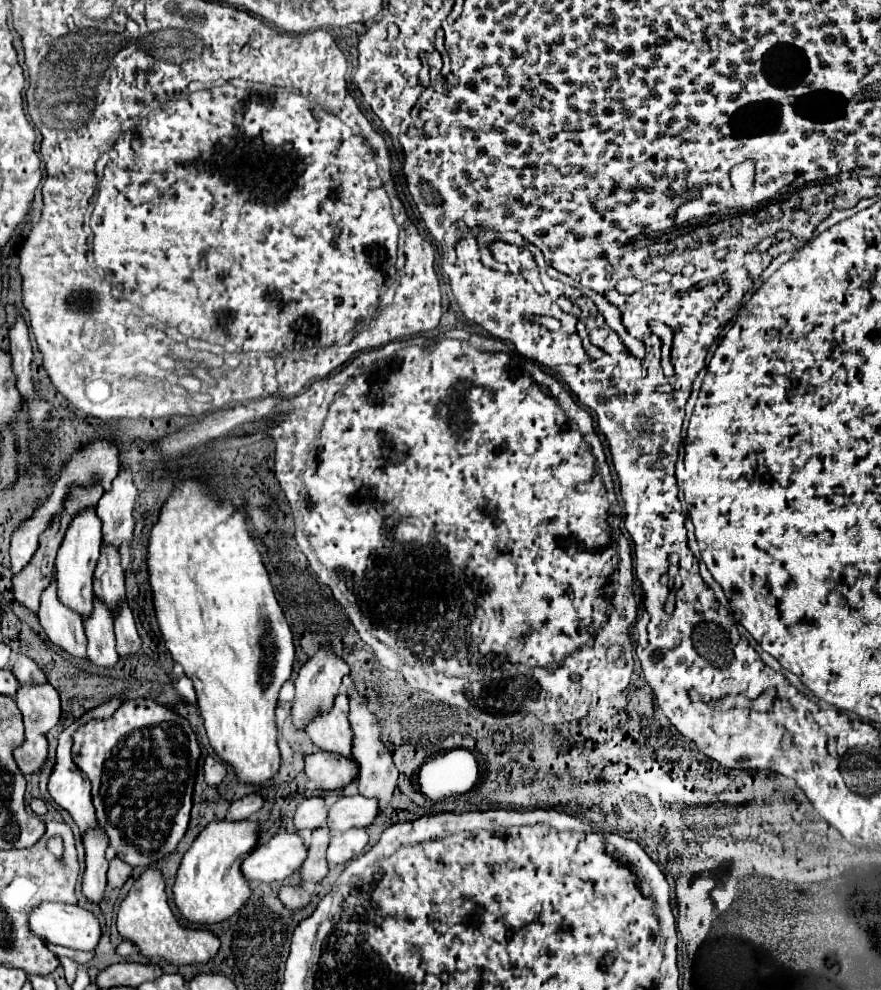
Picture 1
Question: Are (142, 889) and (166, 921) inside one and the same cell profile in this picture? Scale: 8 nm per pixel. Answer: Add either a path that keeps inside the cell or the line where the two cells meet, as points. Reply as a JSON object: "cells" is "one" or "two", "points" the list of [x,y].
{"cells":"one","points":[[152,905]]}

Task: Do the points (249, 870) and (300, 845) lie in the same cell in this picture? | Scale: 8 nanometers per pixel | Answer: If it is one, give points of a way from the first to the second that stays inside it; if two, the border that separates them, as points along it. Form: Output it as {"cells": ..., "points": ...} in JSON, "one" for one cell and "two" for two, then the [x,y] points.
{"cells":"one","points":[[275,865]]}

